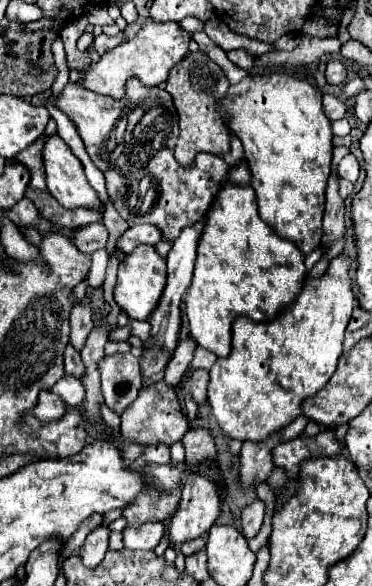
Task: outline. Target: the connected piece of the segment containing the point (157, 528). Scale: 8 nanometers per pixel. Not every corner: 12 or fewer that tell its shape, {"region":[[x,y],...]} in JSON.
{"region":[[162,523],[126,527],[126,549],[152,551],[164,533]]}

